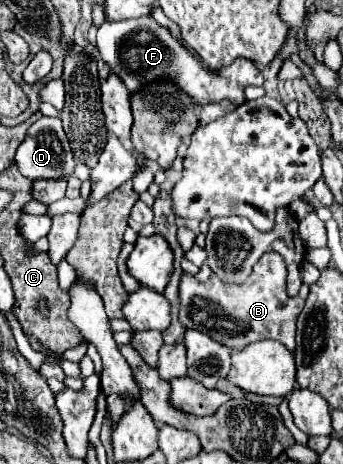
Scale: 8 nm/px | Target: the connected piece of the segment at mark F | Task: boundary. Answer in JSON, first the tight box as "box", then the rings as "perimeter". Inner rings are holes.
{"box":[98,16,264,106],"perimeter":[[[152,16],[104,22],[98,28],[98,50],[110,72],[116,74],[130,92],[138,92],[148,84],[170,80],[178,86],[178,90],[186,92],[196,104],[230,100],[238,106],[246,102],[244,98],[246,86],[262,86],[264,82],[258,66],[246,58],[236,58],[236,62],[218,70],[208,68],[176,36],[172,36],[168,28],[160,26]]]}

